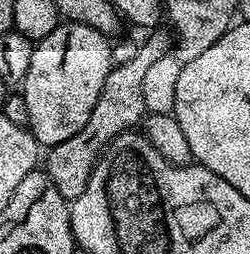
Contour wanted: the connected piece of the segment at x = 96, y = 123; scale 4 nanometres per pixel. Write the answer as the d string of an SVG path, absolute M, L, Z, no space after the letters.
M154 29L150 35L134 51L131 59L123 63L115 62L111 66L108 78L104 80L104 89L100 89L100 97L92 108L92 117L84 124L80 133L68 137L68 141L60 141L60 145L49 148L44 155L44 173L60 189L67 201L73 201L84 193L88 185L88 177L92 169L102 158L106 147L116 136L125 131L133 131L145 120L148 112L144 105L144 77L152 66L152 61L160 61L160 57L171 54L172 35L163 29Z

